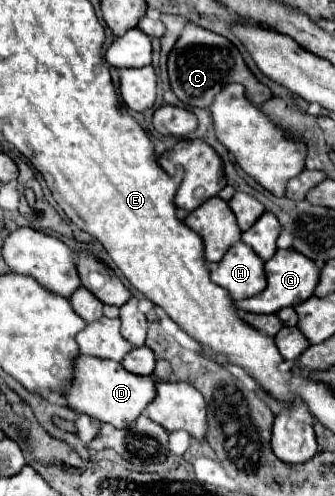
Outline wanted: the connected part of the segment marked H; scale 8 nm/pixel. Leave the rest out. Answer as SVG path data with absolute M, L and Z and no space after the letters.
M242 241L234 243L222 261L212 269L210 279L224 287L234 301L248 299L266 289L264 263L250 253L250 247Z

